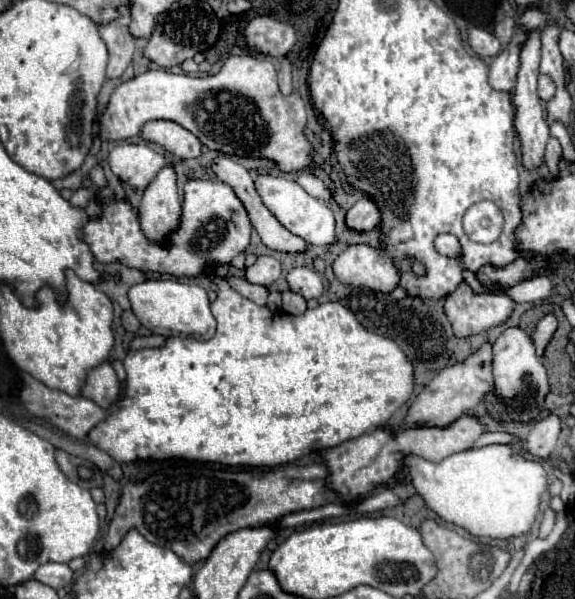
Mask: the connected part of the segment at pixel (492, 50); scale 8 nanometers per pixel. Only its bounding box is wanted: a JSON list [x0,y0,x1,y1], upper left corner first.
[468,28,500,56]

